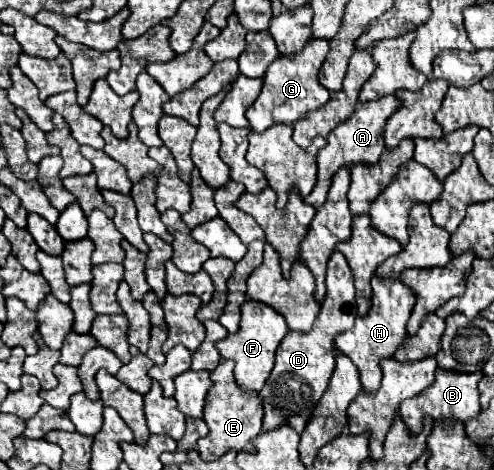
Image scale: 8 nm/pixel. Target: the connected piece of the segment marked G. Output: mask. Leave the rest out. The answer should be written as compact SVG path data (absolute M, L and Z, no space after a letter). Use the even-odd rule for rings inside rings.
M312 37L312 41L308 41L308 45L304 45L302 53L296 53L292 57L280 55L268 67L260 95L246 111L246 117L254 131L264 131L274 123L294 125L298 119L304 117L304 113L318 109L320 105L324 105L330 99L330 91L324 89L318 81L318 71L326 59L326 53L328 53L328 41Z

